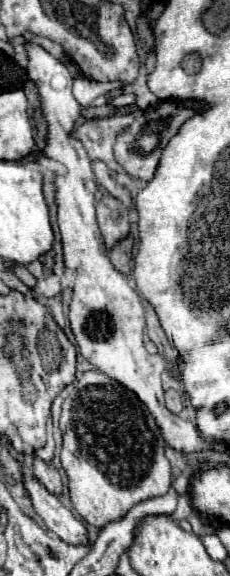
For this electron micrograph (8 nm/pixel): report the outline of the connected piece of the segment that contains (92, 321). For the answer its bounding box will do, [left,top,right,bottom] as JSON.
[25,40,205,454]

